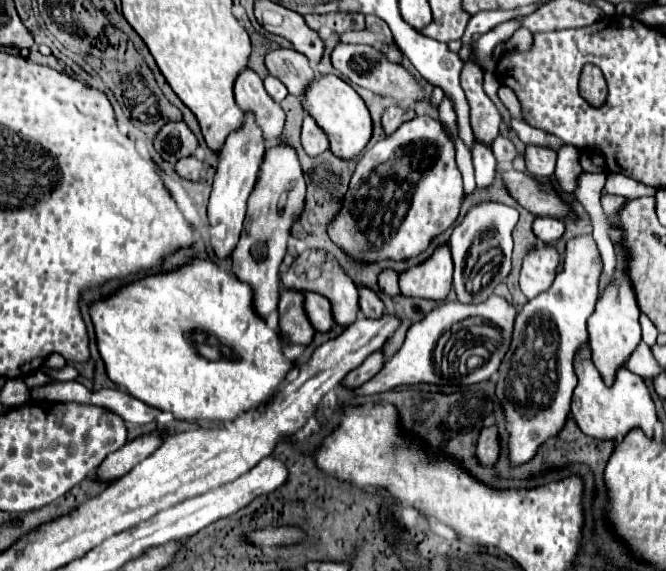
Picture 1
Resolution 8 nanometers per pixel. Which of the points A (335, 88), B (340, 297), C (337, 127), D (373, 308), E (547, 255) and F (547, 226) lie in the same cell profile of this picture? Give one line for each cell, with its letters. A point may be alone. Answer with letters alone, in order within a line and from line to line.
A C
B
D
E
F

